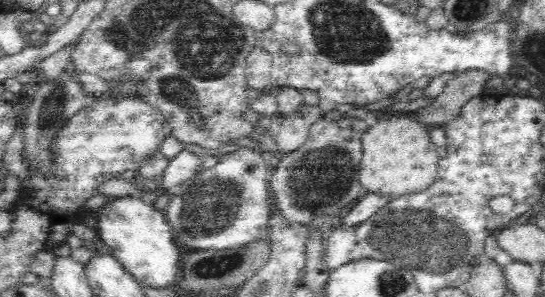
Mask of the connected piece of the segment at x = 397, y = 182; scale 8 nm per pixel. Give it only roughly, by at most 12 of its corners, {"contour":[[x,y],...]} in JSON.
{"contour":[[409,114],[363,135],[360,185],[388,200],[427,190],[440,153]]}

